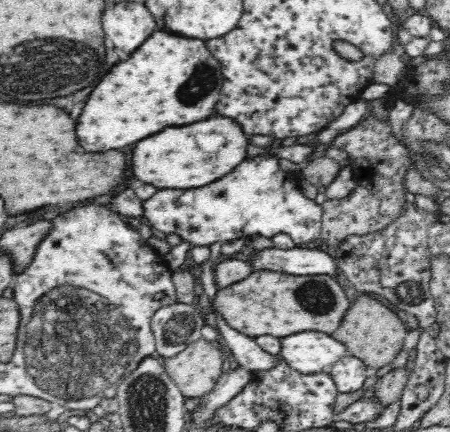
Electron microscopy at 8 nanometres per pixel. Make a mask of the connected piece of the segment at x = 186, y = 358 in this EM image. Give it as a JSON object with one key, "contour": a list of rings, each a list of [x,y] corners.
{"contour":[[[202,337],[179,354],[164,358],[164,369],[186,399],[213,390],[223,372],[223,351]]]}

